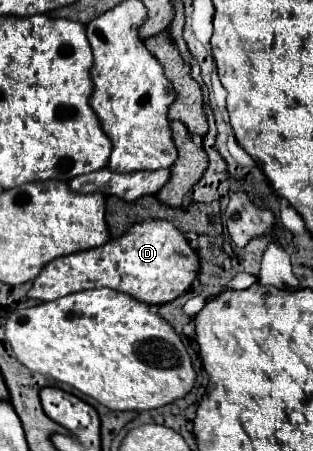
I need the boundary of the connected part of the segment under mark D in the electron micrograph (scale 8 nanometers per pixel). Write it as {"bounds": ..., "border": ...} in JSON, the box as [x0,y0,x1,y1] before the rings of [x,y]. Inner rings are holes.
{"bounds":[28,220,198,306],"border":[[[146,220],[134,224],[124,236],[114,238],[104,246],[52,260],[34,280],[28,296],[50,302],[70,292],[106,286],[130,294],[140,302],[162,306],[188,292],[198,276],[198,270],[198,252],[174,224],[164,220]]]}

